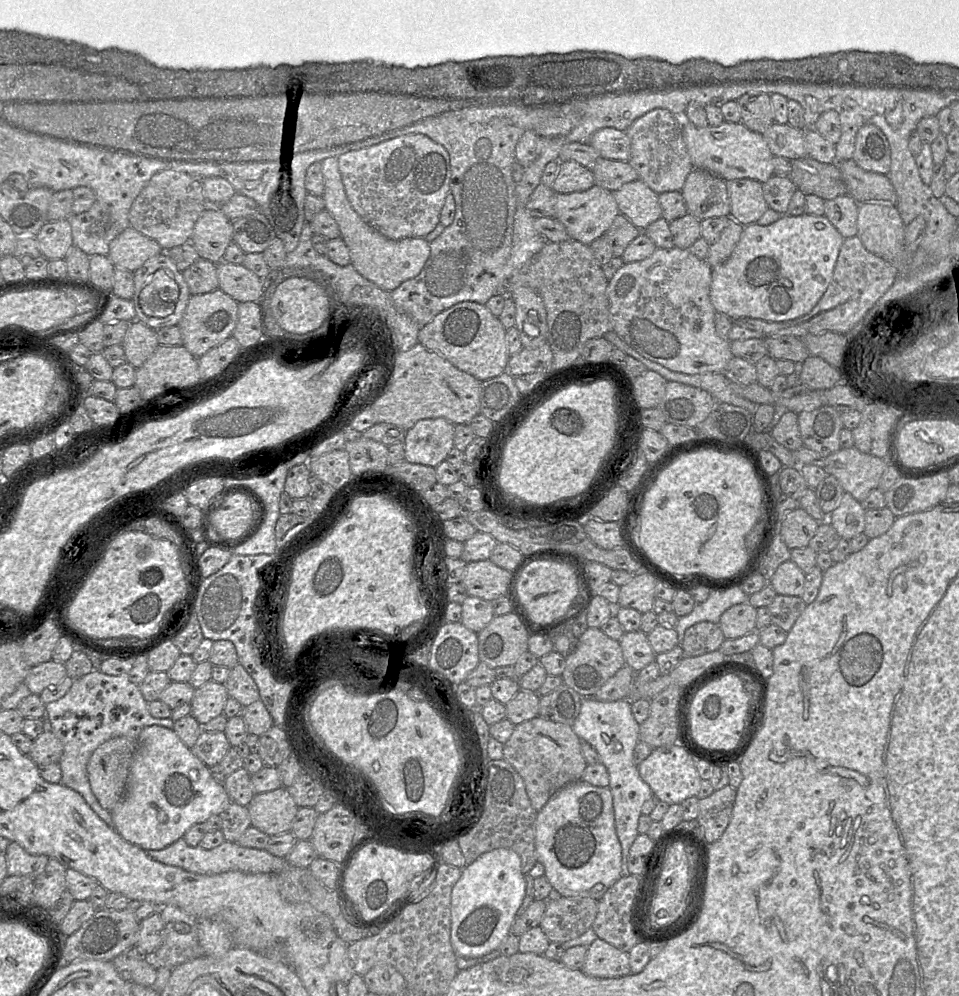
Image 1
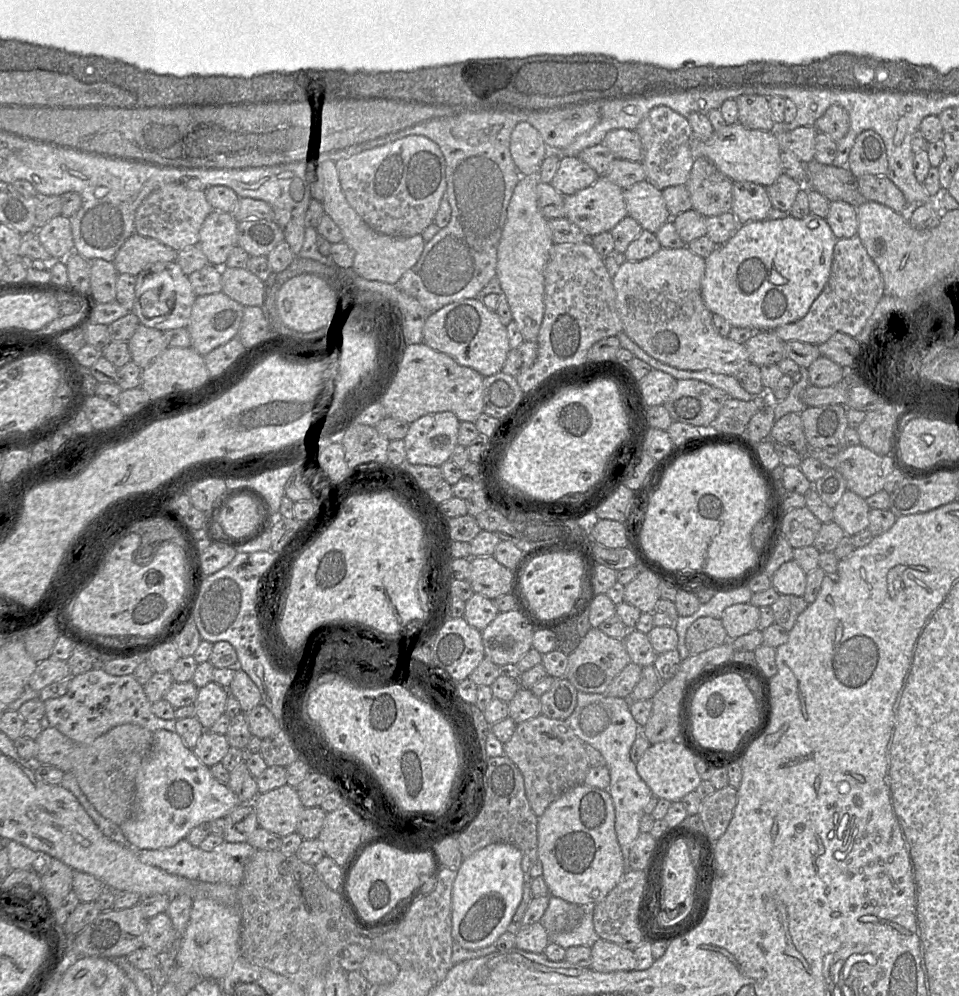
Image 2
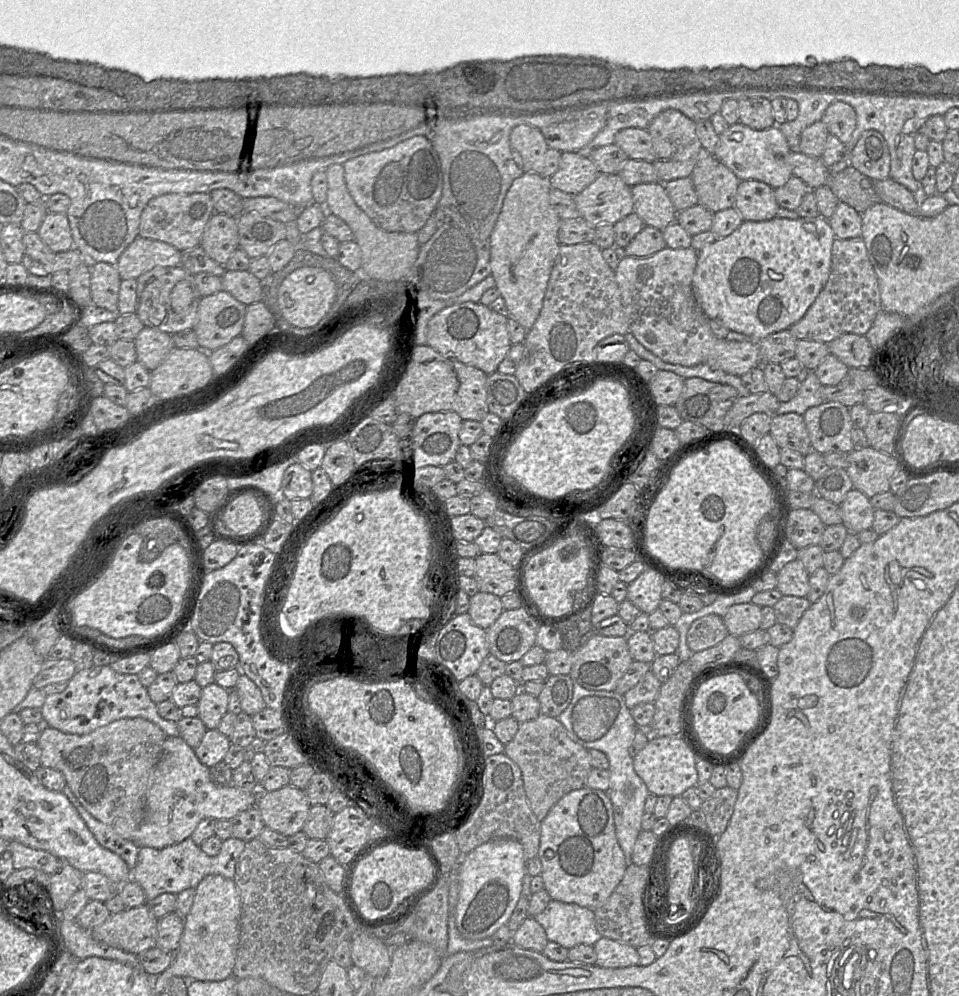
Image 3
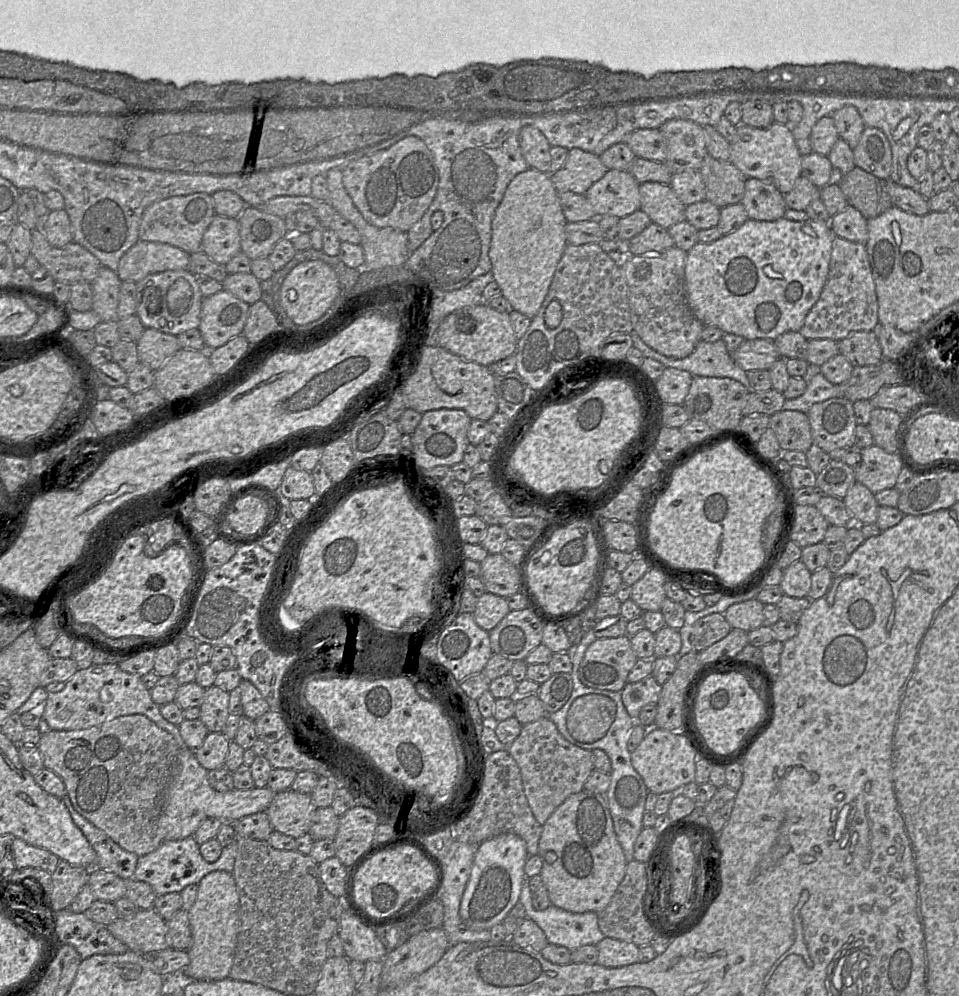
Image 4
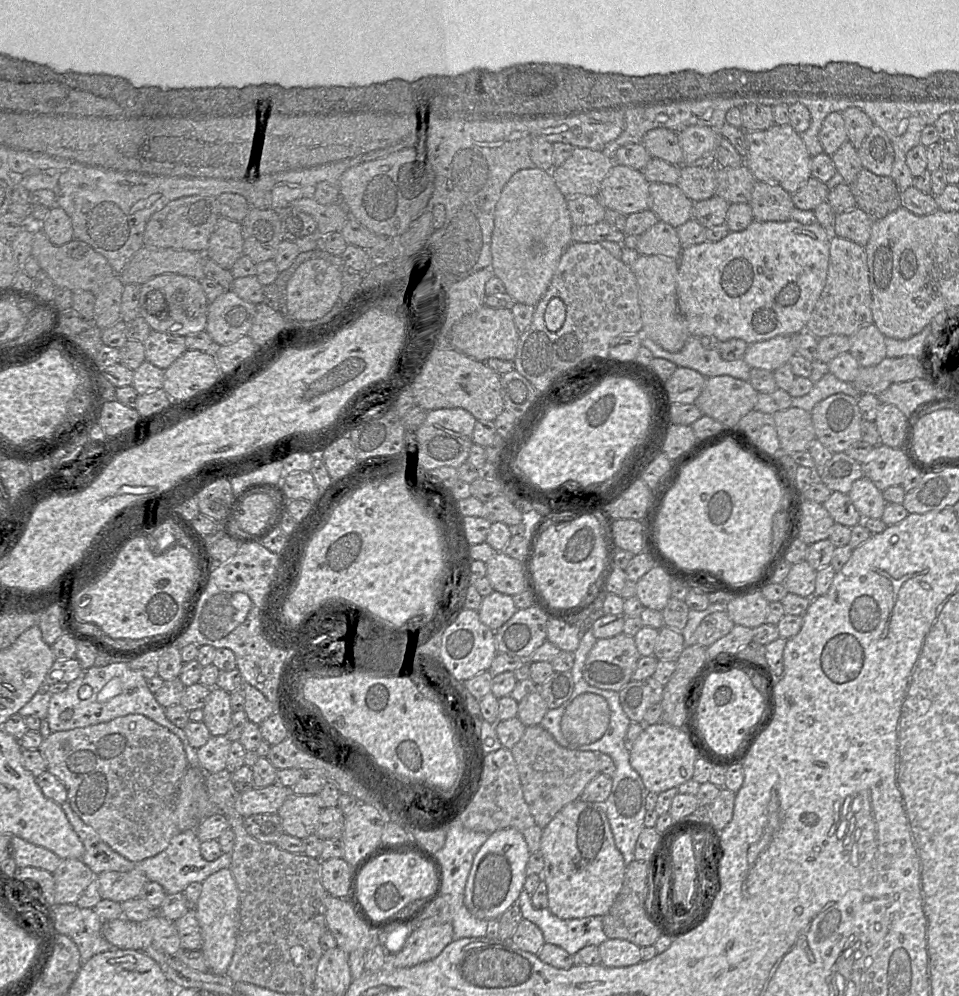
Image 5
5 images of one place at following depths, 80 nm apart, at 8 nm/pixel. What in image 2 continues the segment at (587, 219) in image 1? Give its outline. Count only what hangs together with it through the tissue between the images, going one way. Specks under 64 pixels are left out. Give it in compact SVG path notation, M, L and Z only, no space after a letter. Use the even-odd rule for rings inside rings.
M599 175L591 186L565 195L565 218L576 224L588 237L605 231L628 215L624 190L606 176Z

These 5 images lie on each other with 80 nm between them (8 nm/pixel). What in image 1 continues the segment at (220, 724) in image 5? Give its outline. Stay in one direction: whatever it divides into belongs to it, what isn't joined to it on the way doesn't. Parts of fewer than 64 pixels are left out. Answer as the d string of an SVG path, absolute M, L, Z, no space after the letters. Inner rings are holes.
M210 679L194 689L190 715L199 724L205 724L223 713L228 697L225 685Z

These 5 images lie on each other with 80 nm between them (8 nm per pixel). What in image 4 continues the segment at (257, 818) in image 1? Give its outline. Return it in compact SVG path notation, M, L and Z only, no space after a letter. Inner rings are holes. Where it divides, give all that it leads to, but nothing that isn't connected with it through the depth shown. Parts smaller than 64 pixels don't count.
M287 789L275 794L265 812L274 831L296 839L308 833L316 809L310 794Z

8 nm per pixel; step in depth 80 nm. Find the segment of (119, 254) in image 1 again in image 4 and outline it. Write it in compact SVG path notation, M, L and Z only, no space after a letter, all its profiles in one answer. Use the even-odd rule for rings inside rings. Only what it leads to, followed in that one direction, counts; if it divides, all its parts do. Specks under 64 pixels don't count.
M138 240L120 258L117 275L121 281L138 282L147 275L166 270L188 270L190 254L175 246Z

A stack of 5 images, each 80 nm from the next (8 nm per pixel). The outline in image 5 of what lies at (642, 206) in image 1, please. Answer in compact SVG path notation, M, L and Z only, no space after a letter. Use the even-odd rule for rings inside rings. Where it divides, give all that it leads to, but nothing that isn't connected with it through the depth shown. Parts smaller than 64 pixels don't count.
M650 183L649 209L674 228L693 219L694 202L676 184Z

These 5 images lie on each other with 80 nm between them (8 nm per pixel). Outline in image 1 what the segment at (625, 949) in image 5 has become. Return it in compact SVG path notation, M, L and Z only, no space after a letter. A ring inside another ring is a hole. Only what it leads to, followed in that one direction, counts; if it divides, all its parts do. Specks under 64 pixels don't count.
M597 938L588 947L582 970L597 978L617 978L631 974L629 954Z

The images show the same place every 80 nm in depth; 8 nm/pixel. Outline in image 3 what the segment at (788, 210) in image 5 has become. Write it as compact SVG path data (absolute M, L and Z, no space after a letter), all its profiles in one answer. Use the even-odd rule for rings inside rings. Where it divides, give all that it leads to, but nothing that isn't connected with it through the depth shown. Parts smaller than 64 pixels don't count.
M757 180L740 181L734 207L746 222L770 220L780 208L774 189Z

